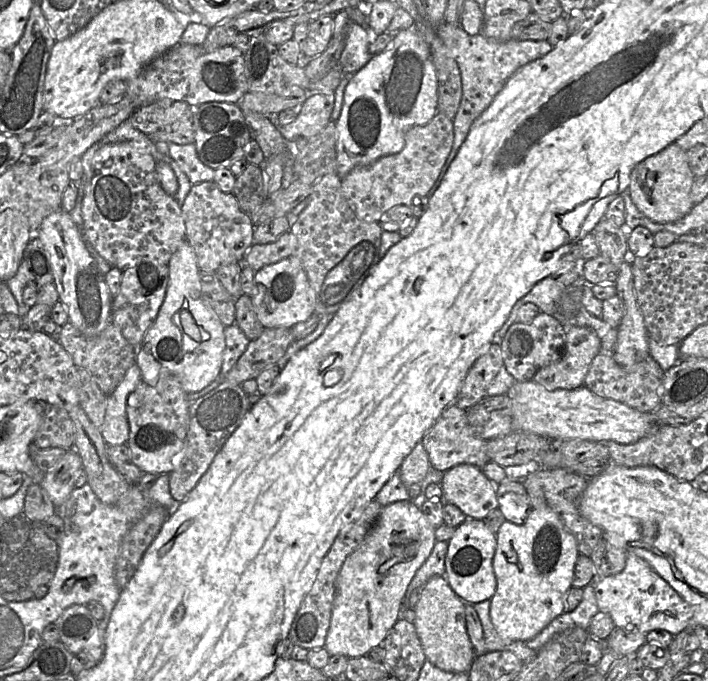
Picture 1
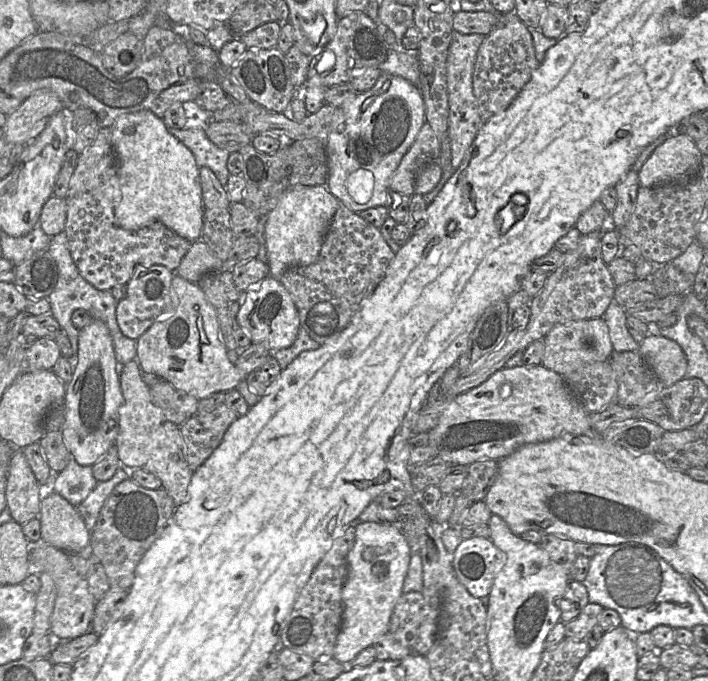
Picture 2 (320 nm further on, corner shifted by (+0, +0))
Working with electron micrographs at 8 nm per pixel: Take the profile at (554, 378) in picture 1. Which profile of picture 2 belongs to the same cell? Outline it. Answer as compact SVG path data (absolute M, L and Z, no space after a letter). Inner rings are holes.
M602 318L555 325L542 341L544 353L541 364L560 375L568 375L588 363L606 361L614 353L607 324Z

